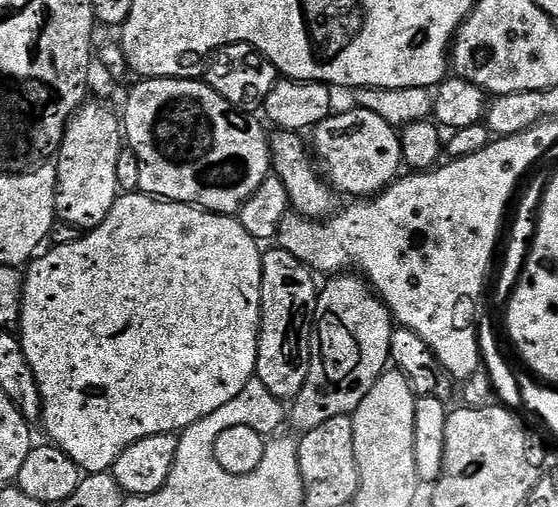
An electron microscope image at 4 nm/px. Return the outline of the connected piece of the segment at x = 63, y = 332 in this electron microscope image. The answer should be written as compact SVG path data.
M125 192L118 197L107 220L73 243L53 246L28 263L25 274L25 299L21 309L19 337L21 347L35 372L41 393L41 422L49 433L48 441L58 446L86 475L112 471L115 460L131 444L160 434L177 434L191 424L211 416L223 404L235 400L257 373L257 349L261 335L261 255L262 247L243 228L240 220L213 214L199 206L166 202L140 192Z

